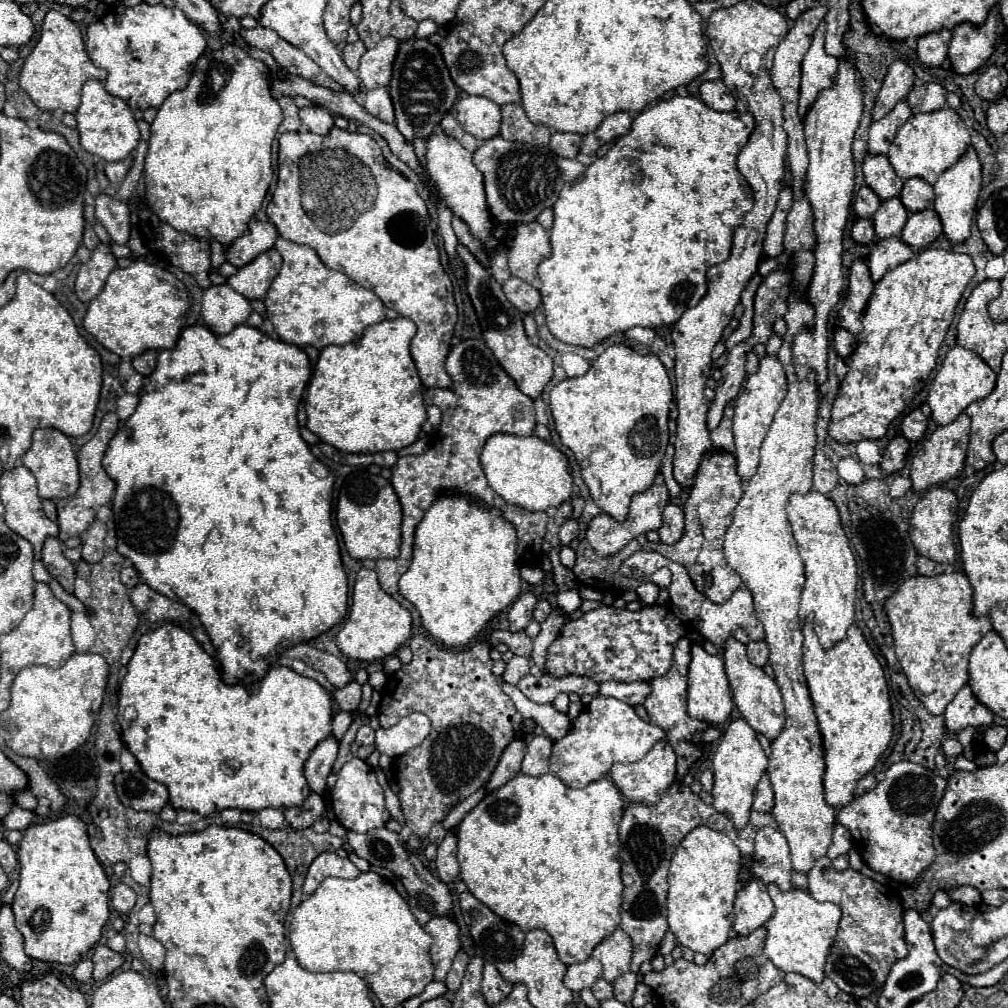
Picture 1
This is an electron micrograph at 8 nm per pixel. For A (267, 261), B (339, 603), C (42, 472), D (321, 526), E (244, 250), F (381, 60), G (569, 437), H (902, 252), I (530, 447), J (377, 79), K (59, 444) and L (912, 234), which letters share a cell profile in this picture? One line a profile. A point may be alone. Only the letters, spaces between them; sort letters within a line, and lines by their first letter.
A
B D
C K
E
F J
G
H
I
L

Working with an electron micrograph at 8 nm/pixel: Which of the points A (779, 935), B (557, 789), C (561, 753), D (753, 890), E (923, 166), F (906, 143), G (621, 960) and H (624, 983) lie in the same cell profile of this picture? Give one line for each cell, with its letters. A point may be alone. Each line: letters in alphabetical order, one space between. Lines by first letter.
A
B
C
D
E F
G
H

